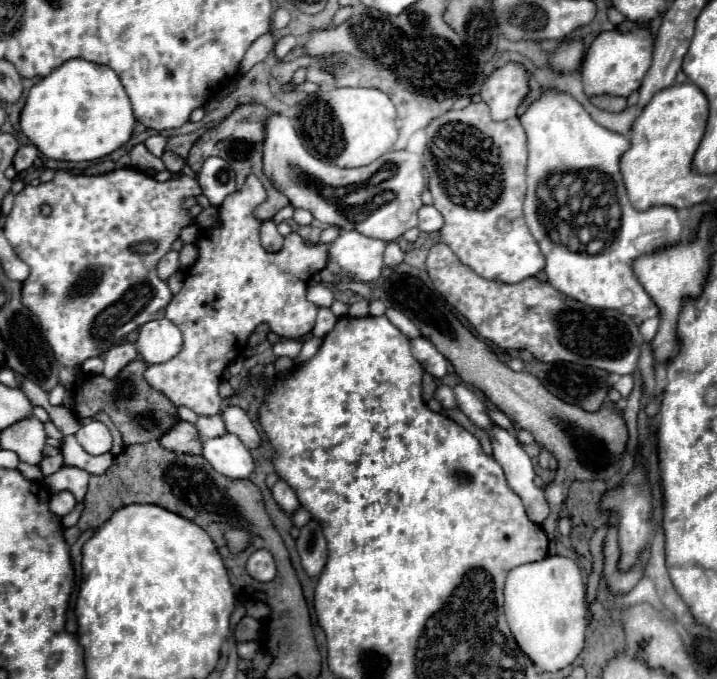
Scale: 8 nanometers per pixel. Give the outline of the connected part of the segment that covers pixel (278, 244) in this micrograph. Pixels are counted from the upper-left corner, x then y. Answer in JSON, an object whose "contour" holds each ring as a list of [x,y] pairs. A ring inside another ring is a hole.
{"contour":[[[272,220],[262,222],[262,226],[260,226],[260,236],[262,236],[262,246],[264,246],[268,252],[278,252],[278,250],[282,248],[284,236],[276,230],[276,226],[274,226]]]}

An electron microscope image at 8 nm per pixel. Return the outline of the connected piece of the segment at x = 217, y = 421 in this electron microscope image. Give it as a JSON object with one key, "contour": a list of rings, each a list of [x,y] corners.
{"contour":[[[220,414],[216,416],[200,416],[196,422],[196,428],[202,438],[218,438],[226,434],[226,426]]]}

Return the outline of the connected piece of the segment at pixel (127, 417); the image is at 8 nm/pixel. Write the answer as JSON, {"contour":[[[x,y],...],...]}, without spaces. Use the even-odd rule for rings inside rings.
{"contour":[[[134,360],[112,380],[108,380],[104,376],[84,376],[84,380],[72,388],[74,398],[76,398],[74,412],[84,418],[84,416],[92,416],[100,410],[106,410],[108,416],[112,418],[114,426],[120,430],[124,444],[158,440],[162,434],[166,434],[170,428],[174,428],[176,422],[180,422],[180,416],[178,416],[176,406],[162,392],[154,390],[144,380],[146,368],[148,368],[146,362]]]}

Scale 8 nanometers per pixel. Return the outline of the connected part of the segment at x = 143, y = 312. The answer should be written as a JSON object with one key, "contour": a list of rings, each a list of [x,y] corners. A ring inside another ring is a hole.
{"contour":[[[120,168],[98,176],[72,176],[68,170],[58,170],[54,180],[26,186],[16,194],[4,234],[14,252],[30,266],[30,276],[22,282],[20,300],[38,316],[42,332],[58,362],[66,368],[78,368],[84,360],[102,356],[114,344],[126,340],[142,324],[164,316],[172,292],[168,284],[158,278],[156,266],[158,260],[172,250],[180,230],[196,222],[196,216],[192,216],[182,202],[200,194],[200,184],[192,176],[180,174],[168,182],[158,182],[154,176],[136,168]],[[44,204],[52,210],[48,216],[40,210]],[[144,240],[158,244],[152,254],[136,254],[130,250],[130,244]]]}

